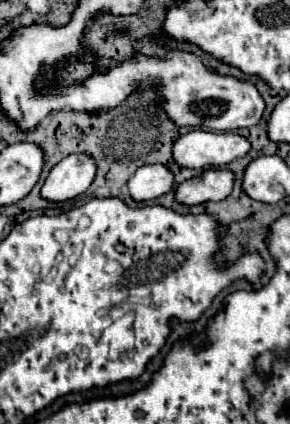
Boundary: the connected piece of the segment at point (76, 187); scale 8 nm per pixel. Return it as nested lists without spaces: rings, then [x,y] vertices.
[[[68,155],[52,167],[40,195],[46,201],[68,201],[82,195],[96,175],[96,165],[90,155]]]

